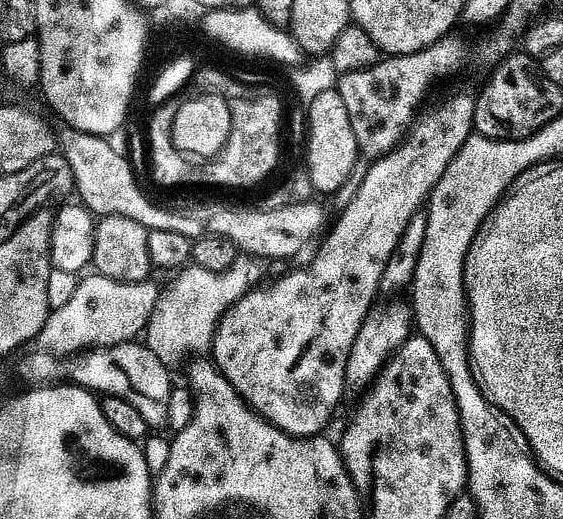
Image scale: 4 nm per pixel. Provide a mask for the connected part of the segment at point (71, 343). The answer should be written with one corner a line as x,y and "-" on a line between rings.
94,272
83,277
76,288
76,296
66,309
51,313
36,342
45,353
77,356
95,348
119,346
145,335
158,308
160,289
154,280
145,282
117,282

